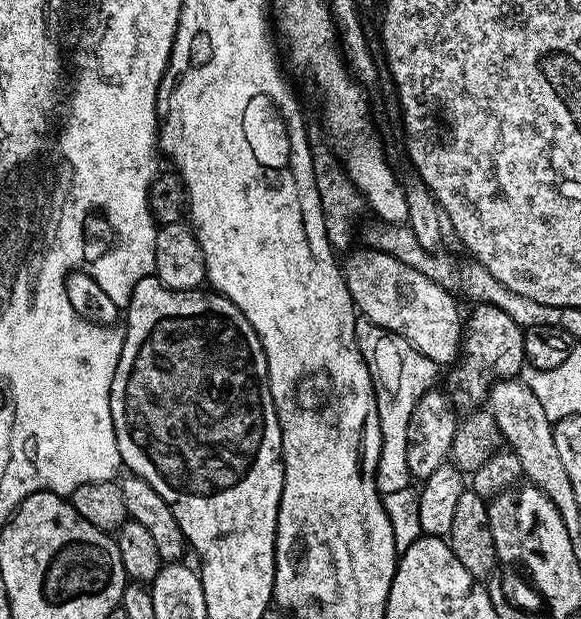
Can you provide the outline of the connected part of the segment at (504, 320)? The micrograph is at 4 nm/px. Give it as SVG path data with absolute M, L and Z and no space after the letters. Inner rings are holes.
M477 303L472 306L473 310L467 313L467 324L463 329L463 340L461 342L460 358L448 370L449 386L447 392L454 409L458 411L476 411L489 400L489 391L494 382L502 378L516 378L521 370L527 365L525 360L525 329L507 311L503 311L494 305Z

